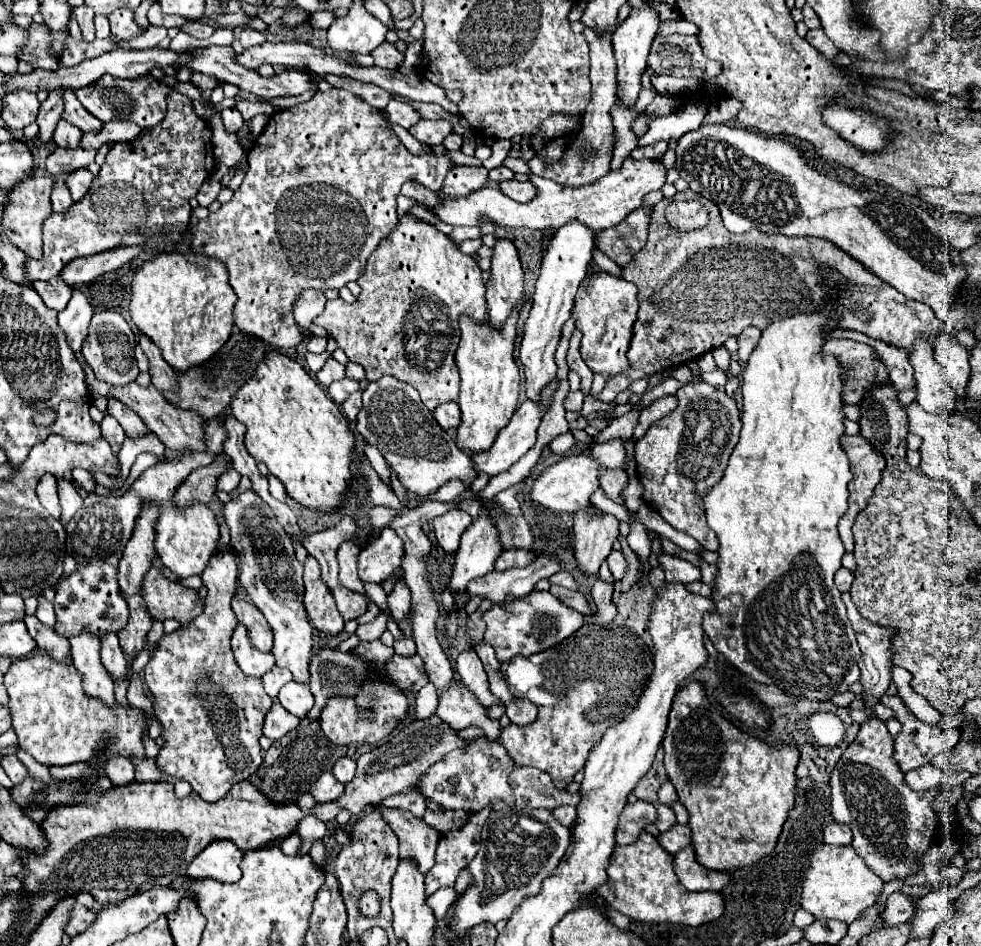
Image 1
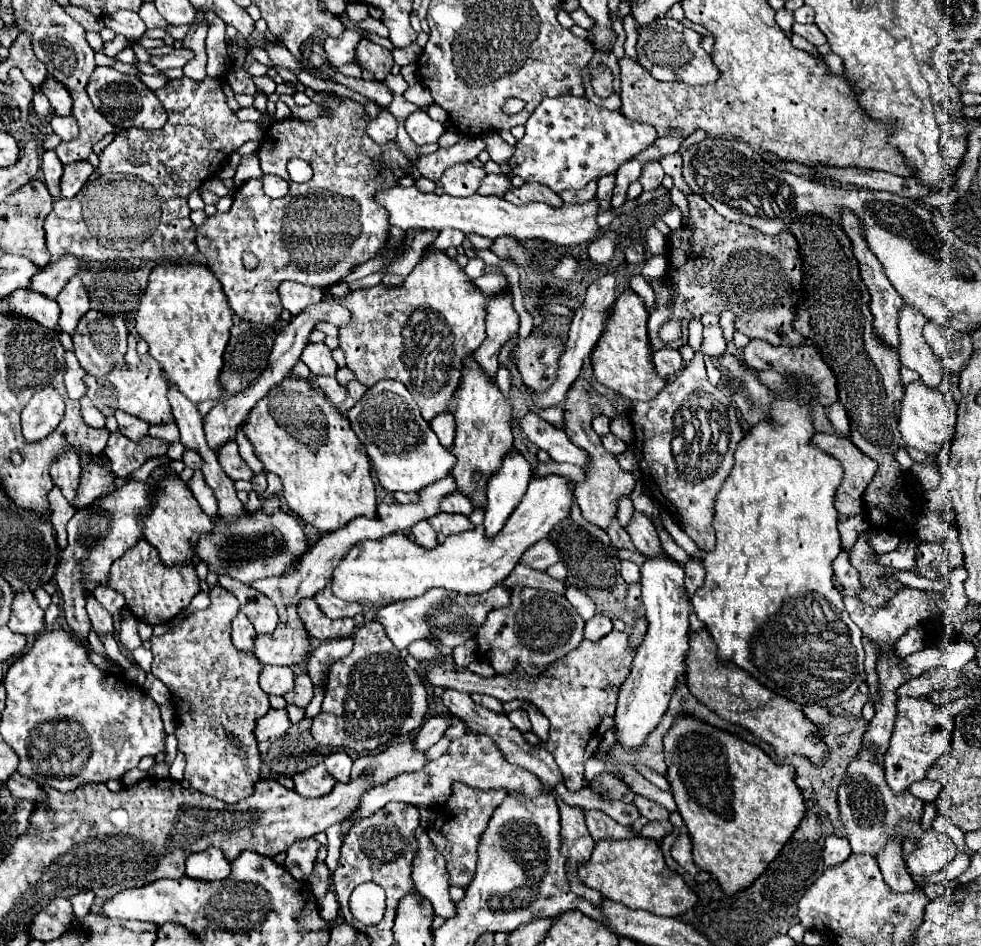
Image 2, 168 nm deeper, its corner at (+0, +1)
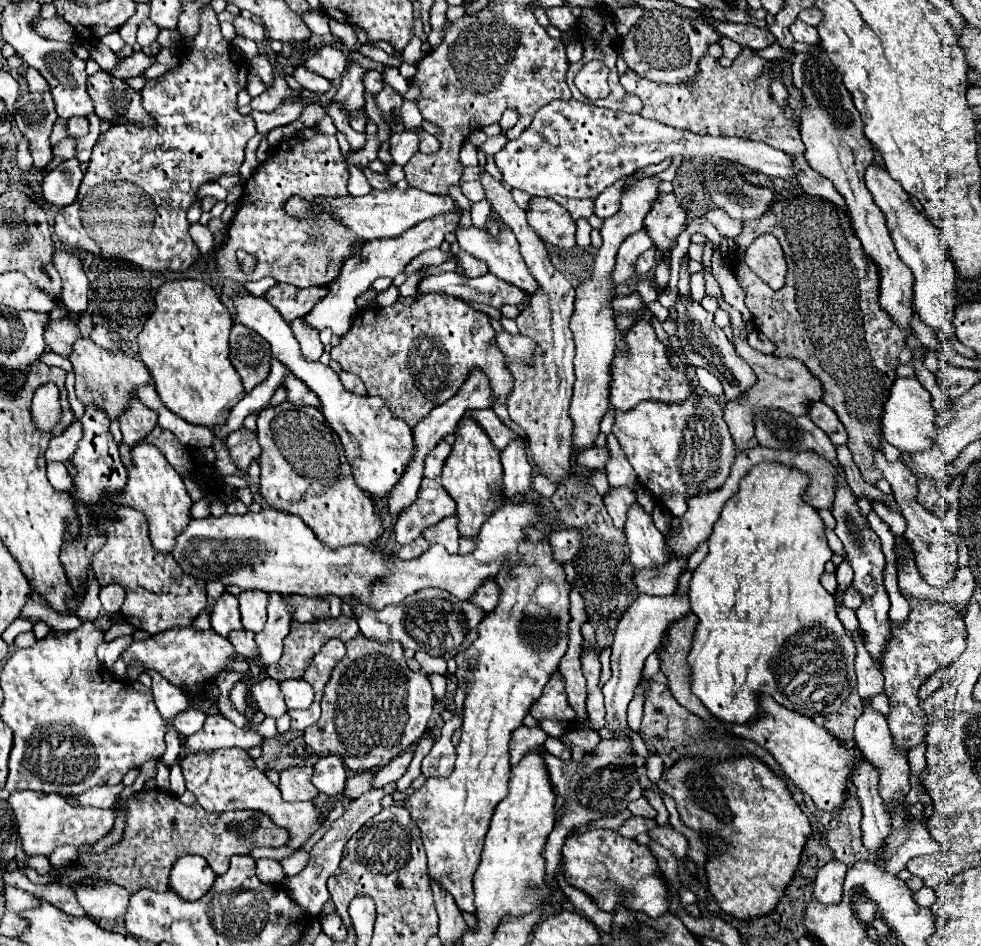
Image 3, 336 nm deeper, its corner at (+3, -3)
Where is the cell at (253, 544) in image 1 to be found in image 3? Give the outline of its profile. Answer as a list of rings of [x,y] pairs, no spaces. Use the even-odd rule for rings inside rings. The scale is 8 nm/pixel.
[[[247,630],[232,631],[229,632],[227,640],[233,644],[235,652],[237,652],[237,654],[241,654],[243,658],[251,658],[251,656],[255,656],[257,646],[255,646],[253,632],[249,632]]]

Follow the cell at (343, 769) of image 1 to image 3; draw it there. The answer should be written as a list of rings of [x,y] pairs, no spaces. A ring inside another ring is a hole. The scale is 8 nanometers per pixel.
[[[339,756],[319,758],[313,766],[311,780],[319,792],[329,794],[329,796],[339,794],[345,788],[345,780],[347,780],[343,760]]]

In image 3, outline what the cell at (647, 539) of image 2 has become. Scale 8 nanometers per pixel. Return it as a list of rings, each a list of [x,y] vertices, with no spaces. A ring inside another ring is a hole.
[[[619,486],[619,488],[609,488],[609,492],[603,496],[603,502],[605,502],[605,508],[609,512],[609,516],[613,518],[615,526],[617,528],[623,528],[625,526],[625,520],[627,520],[627,508],[629,504],[635,502],[635,492],[627,486]]]

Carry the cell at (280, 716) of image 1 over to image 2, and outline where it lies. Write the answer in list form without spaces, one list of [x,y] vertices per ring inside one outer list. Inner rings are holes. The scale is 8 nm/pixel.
[[[282,708],[282,710],[268,710],[266,716],[262,716],[258,722],[256,722],[256,728],[254,728],[254,734],[256,734],[256,740],[258,742],[274,742],[278,740],[282,734],[286,734],[286,730],[292,726],[290,718],[288,718],[288,712]]]

